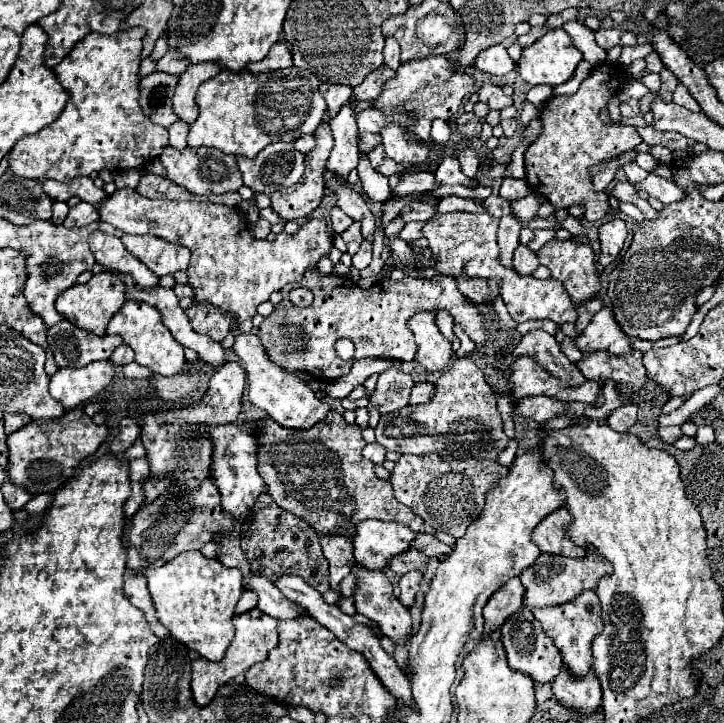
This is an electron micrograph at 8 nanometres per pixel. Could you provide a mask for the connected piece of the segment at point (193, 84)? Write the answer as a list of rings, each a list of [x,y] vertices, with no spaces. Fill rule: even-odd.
[[[196,64],[196,66],[188,66],[188,70],[180,76],[178,80],[178,86],[176,86],[176,92],[172,96],[172,108],[178,116],[178,120],[186,122],[188,126],[194,124],[196,116],[198,116],[198,106],[194,102],[194,96],[196,96],[196,90],[198,86],[216,76],[220,72],[220,68],[216,64]]]

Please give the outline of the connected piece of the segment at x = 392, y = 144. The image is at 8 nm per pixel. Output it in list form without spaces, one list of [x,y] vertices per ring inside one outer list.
[[[388,124],[380,132],[382,146],[386,150],[386,156],[396,162],[406,162],[414,166],[422,166],[428,158],[429,148],[421,146],[421,139],[415,136],[412,140],[406,140],[406,130],[398,124]]]

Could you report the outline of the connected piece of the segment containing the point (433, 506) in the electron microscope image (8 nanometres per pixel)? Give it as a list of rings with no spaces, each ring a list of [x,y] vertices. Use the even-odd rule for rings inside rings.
[[[432,452],[424,456],[402,454],[390,474],[390,486],[398,502],[410,506],[428,526],[460,538],[468,526],[480,516],[484,508],[484,494],[500,478],[506,476],[506,468],[496,460],[446,460],[442,454]]]

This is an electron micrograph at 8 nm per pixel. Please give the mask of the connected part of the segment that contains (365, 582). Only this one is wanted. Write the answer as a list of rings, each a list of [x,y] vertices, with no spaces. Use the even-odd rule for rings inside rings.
[[[356,564],[352,568],[352,572],[358,576],[358,586],[356,586],[356,610],[358,614],[368,616],[370,620],[374,620],[380,626],[380,632],[384,636],[388,636],[394,644],[398,642],[406,642],[410,632],[412,632],[412,618],[410,618],[410,610],[392,594],[392,584],[390,580],[384,576],[384,572],[370,572],[366,568],[362,568],[360,564]]]

